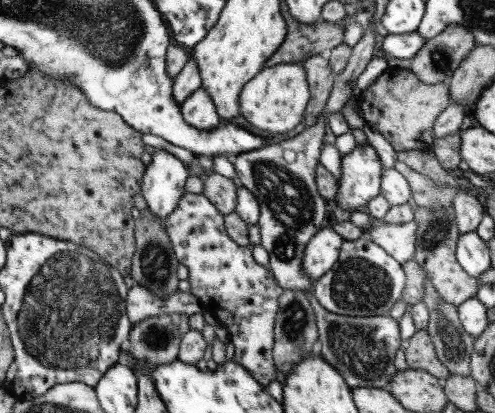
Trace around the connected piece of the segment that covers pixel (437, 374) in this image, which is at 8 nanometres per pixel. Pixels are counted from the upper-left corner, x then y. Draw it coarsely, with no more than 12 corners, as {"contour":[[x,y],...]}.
{"contour":[[416,331],[403,346],[407,369],[439,380],[441,365],[427,331]]}

